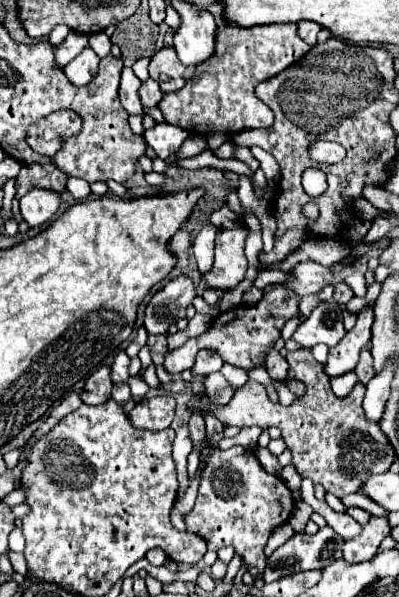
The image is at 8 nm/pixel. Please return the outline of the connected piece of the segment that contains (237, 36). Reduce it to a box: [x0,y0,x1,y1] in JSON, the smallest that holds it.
[157,23,311,135]

